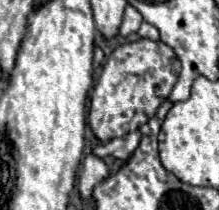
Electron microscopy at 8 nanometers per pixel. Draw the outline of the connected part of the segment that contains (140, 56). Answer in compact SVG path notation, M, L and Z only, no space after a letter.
M139 38L137 42L117 46L103 66L103 72L91 92L89 126L95 138L105 144L129 132L135 132L141 124L153 118L161 102L167 100L171 88L175 86L179 70L181 64L175 52L163 42Z

